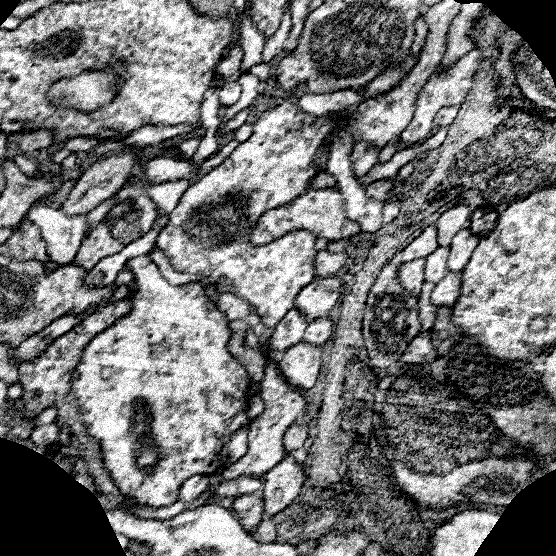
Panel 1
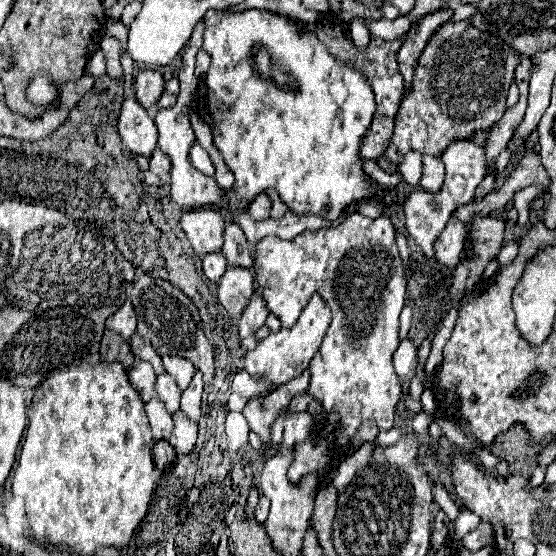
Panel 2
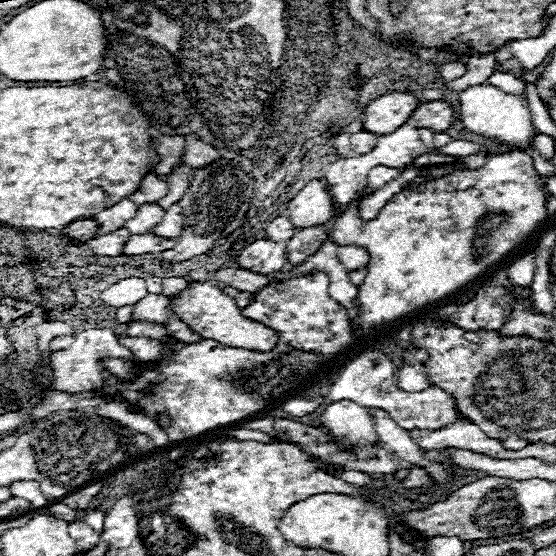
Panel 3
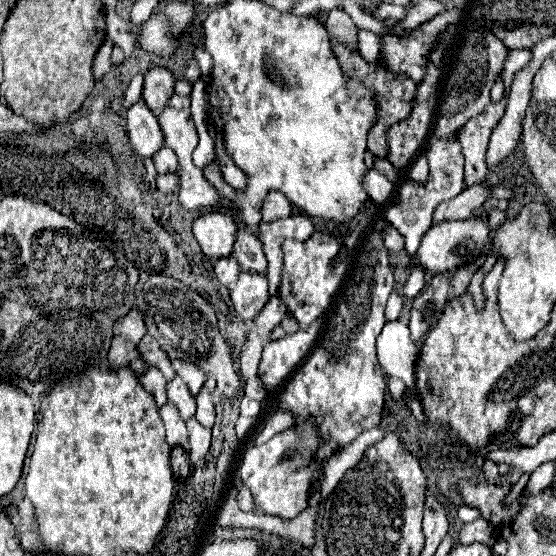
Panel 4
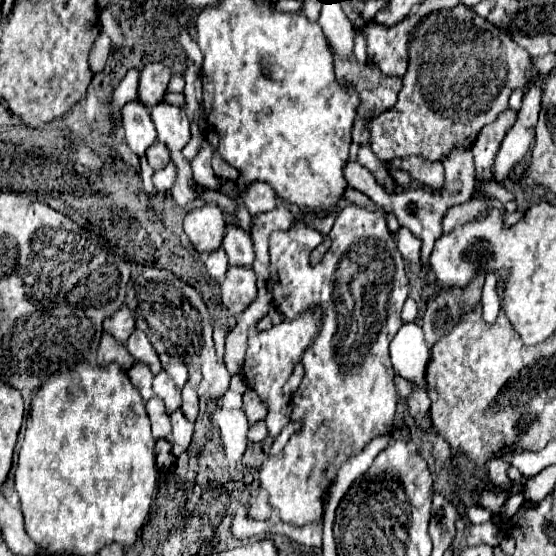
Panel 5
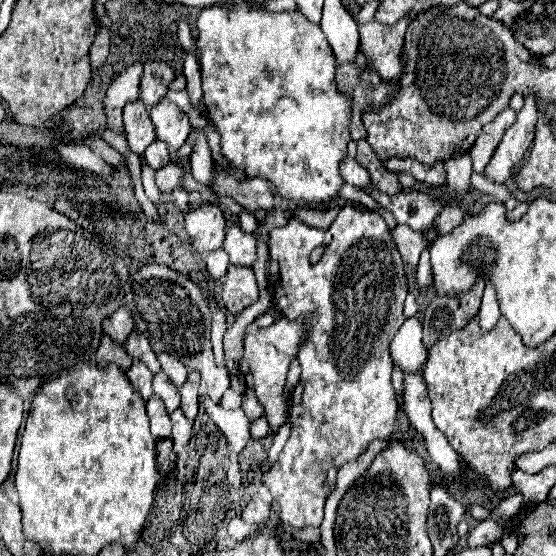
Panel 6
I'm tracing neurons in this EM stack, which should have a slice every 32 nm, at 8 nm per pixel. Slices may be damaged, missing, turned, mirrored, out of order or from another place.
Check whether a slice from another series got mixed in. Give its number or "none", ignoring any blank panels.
none

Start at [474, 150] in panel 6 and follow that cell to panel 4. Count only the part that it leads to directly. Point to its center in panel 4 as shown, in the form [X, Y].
[474, 139]

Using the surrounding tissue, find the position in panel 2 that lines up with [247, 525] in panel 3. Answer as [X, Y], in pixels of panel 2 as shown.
[522, 374]

